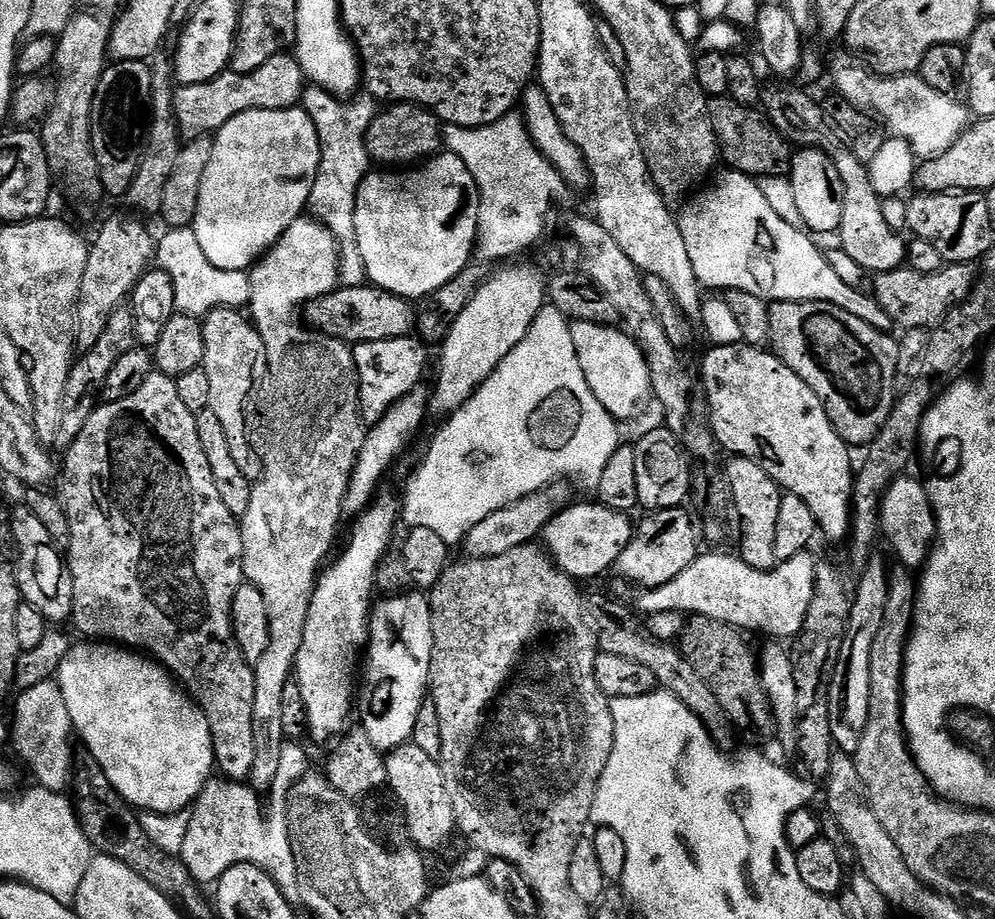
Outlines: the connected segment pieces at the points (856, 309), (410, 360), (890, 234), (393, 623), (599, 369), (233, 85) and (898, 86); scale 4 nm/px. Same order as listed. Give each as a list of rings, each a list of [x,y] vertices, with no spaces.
[[[724,170],[714,180],[707,185],[709,188],[705,192],[697,191],[696,200],[689,199],[689,204],[678,212],[690,263],[694,265],[694,274],[698,274],[705,289],[733,288],[769,302],[826,302],[846,310],[846,314],[854,314],[854,318],[862,318],[866,326],[874,326],[879,332],[893,331],[890,314],[878,306],[875,295],[868,293],[867,296],[860,288],[846,286],[846,282],[830,270],[827,255],[816,249],[812,241],[815,239],[807,231],[789,226],[778,218],[778,214],[774,214],[774,209],[766,203],[766,197],[753,177]]]
[[[415,335],[403,336],[402,338],[390,338],[386,342],[366,342],[357,344],[352,348],[352,357],[358,370],[360,379],[360,417],[366,426],[382,422],[385,414],[392,409],[404,396],[410,395],[421,387],[420,379],[428,368],[428,352],[423,340]]]
[[[772,82],[776,84],[765,83],[760,94],[760,104],[762,111],[771,124],[778,130],[778,134],[782,134],[782,138],[797,149],[801,148],[817,148],[826,153],[830,158],[830,162],[834,162],[834,166],[838,166],[838,174],[842,178],[842,186],[844,187],[844,205],[842,206],[842,222],[840,223],[840,231],[838,233],[839,247],[846,250],[846,254],[850,254],[850,258],[854,258],[854,262],[858,262],[858,266],[862,266],[865,273],[879,274],[881,272],[889,272],[895,268],[901,267],[906,260],[906,240],[901,233],[895,232],[891,226],[887,225],[886,218],[882,218],[882,206],[880,205],[881,197],[874,190],[874,186],[870,186],[870,174],[868,173],[868,165],[864,164],[854,154],[854,150],[848,145],[842,133],[828,121],[821,101],[815,100],[812,96],[807,96],[800,88],[783,88],[783,83]]]
[[[416,590],[381,600],[373,607],[368,625],[366,663],[362,668],[364,697],[358,700],[358,716],[360,712],[370,742],[387,754],[411,741],[418,710],[430,688],[432,606],[429,597]]]
[[[572,320],[571,326],[578,366],[582,366],[582,374],[586,374],[586,382],[590,390],[594,390],[594,398],[598,398],[598,402],[602,402],[618,422],[638,419],[647,410],[648,403],[651,405],[654,400],[651,391],[646,390],[642,350],[619,327],[595,324],[589,320]]]
[[[292,54],[270,58],[266,66],[250,74],[226,70],[210,82],[186,84],[175,89],[176,125],[180,127],[180,135],[185,141],[212,136],[219,132],[222,126],[226,126],[230,118],[238,118],[238,114],[246,114],[250,110],[297,107],[301,103],[305,87],[304,71]]]
[[[844,64],[837,70],[835,91],[846,97],[854,106],[879,118],[883,127],[895,139],[908,142],[917,157],[938,156],[950,150],[950,146],[954,146],[956,139],[968,127],[969,109],[951,96],[938,94],[938,90],[921,80],[919,75],[881,78],[863,66],[852,64]]]

